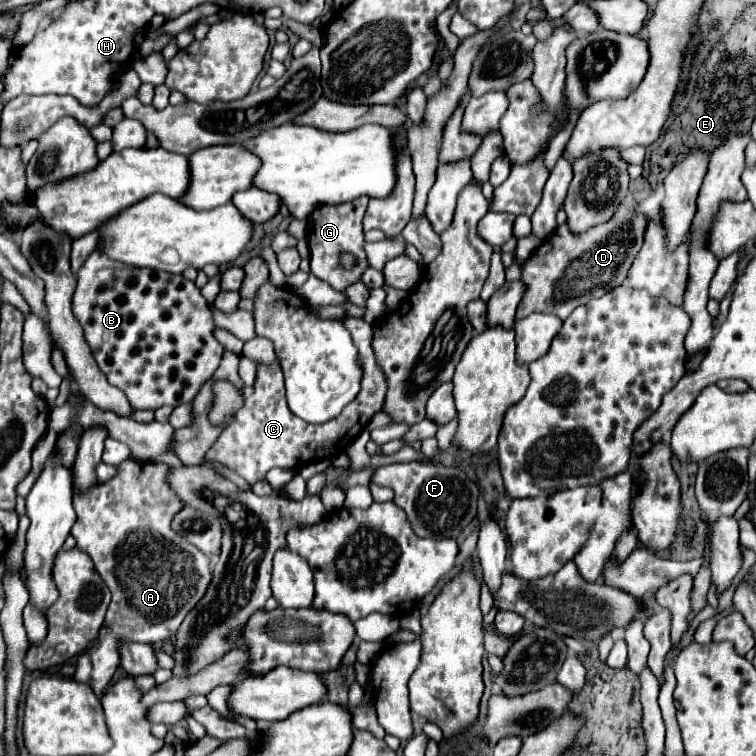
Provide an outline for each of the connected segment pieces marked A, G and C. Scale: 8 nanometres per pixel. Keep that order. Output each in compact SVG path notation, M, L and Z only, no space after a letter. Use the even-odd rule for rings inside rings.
M128 458L118 464L116 470L118 472L114 478L104 484L94 484L86 492L78 492L78 488L74 486L74 510L78 514L78 520L70 532L76 538L76 546L92 558L98 574L112 592L112 602L108 606L108 614L100 628L100 634L96 642L78 656L74 672L74 680L88 684L98 698L102 698L104 688L110 684L116 668L120 666L118 644L122 644L122 640L162 644L164 640L172 638L186 614L198 604L198 600L202 600L212 580L210 556L172 532L170 524L182 510L184 502L166 480L170 466L162 462L140 462L136 458Z
M358 196L358 200L350 200L346 204L332 204L316 208L310 214L310 220L306 224L306 240L310 246L310 270L316 278L328 282L336 292L346 292L346 288L360 280L362 272L368 268L366 252L364 252L364 230L362 230L362 216L368 206L368 196ZM346 250L356 256L358 264L350 272L342 272L338 268L338 254Z
M346 316L342 320L346 328L350 330L354 344L358 346L360 364L364 366L362 392L354 398L354 402L350 402L340 412L340 416L336 416L334 420L326 424L306 424L302 418L294 416L288 410L286 392L284 392L284 376L282 376L280 366L278 364L258 366L253 394L245 399L234 421L222 432L216 444L208 450L206 460L226 464L234 472L238 472L246 482L254 484L254 482L260 482L270 468L300 470L302 466L310 462L332 458L334 454L338 454L336 450L346 448L350 440L354 440L354 436L358 436L358 432L362 432L368 426L370 418L382 410L382 404L386 400L388 382L372 350L372 338L374 338L372 326L352 316ZM230 452L236 452L242 456L230 456Z

